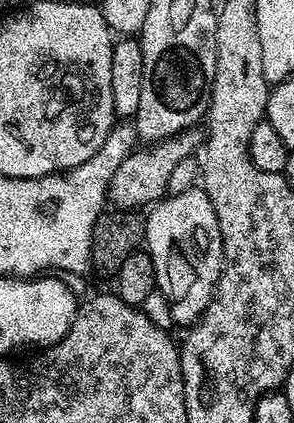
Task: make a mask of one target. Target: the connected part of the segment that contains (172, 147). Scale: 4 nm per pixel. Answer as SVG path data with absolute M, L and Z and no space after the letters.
M195 129L184 130L172 138L163 138L161 142L145 145L132 151L126 160L122 160L118 172L110 180L108 202L124 212L132 212L137 208L148 208L160 201L167 193L167 180L172 171L182 160L197 153L202 138L196 135Z

